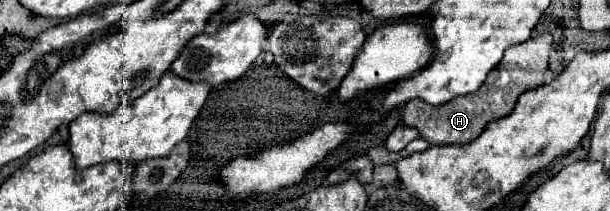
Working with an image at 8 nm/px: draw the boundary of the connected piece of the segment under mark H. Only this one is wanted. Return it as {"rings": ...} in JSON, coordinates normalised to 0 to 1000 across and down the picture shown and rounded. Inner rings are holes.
{"rings":[[[872,166],[859,213],[843,213],[839,232],[830,232],[826,280],[807,346],[800,346],[793,403],[780,441],[767,441],[761,460],[748,460],[728,498],[702,498],[692,469],[675,469],[662,498],[659,555],[662,592],[682,602],[689,621],[689,649],[698,659],[705,687],[738,687],[738,678],[770,678],[777,668],[797,583],[810,564],[830,555],[843,498],[846,469],[882,403],[892,393],[892,336],[898,327],[898,261],[902,261],[905,166]]]}

